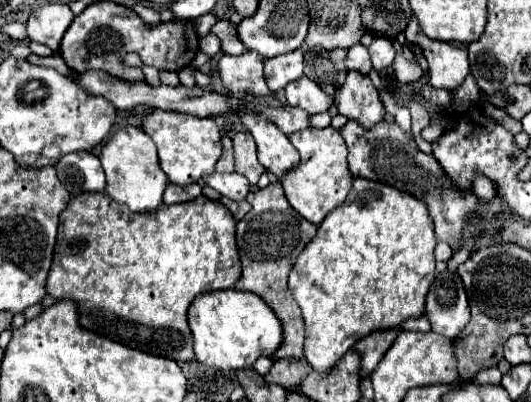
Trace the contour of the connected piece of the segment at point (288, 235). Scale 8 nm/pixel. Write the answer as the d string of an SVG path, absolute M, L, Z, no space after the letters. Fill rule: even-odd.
M269 183L265 189L247 195L251 203L251 211L237 221L237 243L243 265L243 275L237 281L235 289L253 291L267 301L267 305L277 313L285 329L283 347L273 355L273 359L281 357L303 357L303 341L305 341L305 321L301 317L301 309L293 299L291 289L287 287L289 271L293 269L299 253L307 247L307 243L315 237L317 227L301 217L287 201L281 183Z

